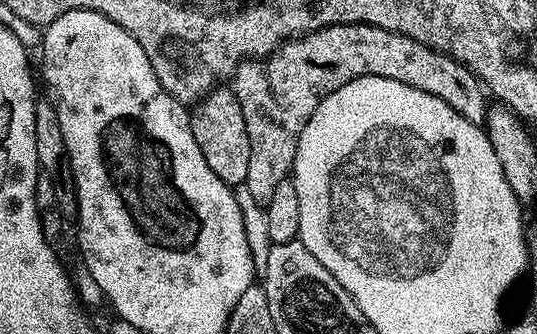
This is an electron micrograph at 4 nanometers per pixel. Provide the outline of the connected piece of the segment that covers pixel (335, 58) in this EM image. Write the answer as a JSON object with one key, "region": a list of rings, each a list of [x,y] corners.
{"region":[[[325,26],[323,30],[313,30],[310,34],[303,34],[297,38],[292,38],[288,42],[283,42],[269,58],[261,60],[244,60],[241,62],[232,75],[232,89],[236,100],[240,100],[240,112],[244,112],[244,130],[248,132],[248,144],[250,151],[248,152],[248,176],[244,185],[248,188],[248,192],[252,192],[253,199],[256,204],[263,208],[270,205],[273,194],[276,193],[276,184],[287,181],[291,177],[294,161],[296,160],[296,148],[300,144],[300,136],[304,132],[304,128],[308,124],[308,120],[312,116],[312,112],[316,112],[318,105],[328,97],[332,92],[336,92],[336,88],[344,88],[344,84],[348,84],[352,80],[356,80],[360,76],[384,76],[388,80],[400,80],[400,84],[408,84],[412,88],[420,88],[420,92],[428,92],[432,96],[436,96],[440,100],[444,100],[444,104],[448,104],[456,112],[460,112],[460,116],[464,116],[469,122],[479,124],[485,123],[486,112],[488,109],[487,91],[484,89],[477,76],[472,73],[467,66],[460,64],[455,58],[450,58],[447,54],[441,54],[438,50],[434,50],[431,46],[420,44],[416,40],[412,40],[403,34],[396,32],[388,32],[379,26]]]}

